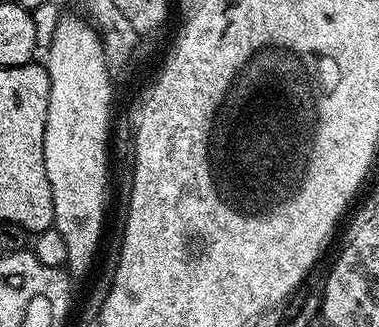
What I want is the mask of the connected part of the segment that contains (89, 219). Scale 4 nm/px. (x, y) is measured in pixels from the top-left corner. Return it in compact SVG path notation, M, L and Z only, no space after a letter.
M67 16L61 19L58 25L55 27L54 37L50 41L50 45L47 48L47 54L49 54L49 61L47 60L47 68L49 71L49 102L47 103L47 127L45 128L45 134L43 135L43 155L45 156L45 166L47 167L47 179L51 183L51 199L53 200L53 223L54 226L63 235L63 239L67 242L67 259L69 264L67 266L68 272L70 274L76 275L76 273L85 273L93 265L93 260L97 257L97 244L101 241L101 228L105 225L105 196L109 193L109 179L111 183L111 173L109 177L109 157L111 161L111 147L109 151L109 137L111 141L111 126L114 124L115 116L113 117L113 88L115 88L115 82L112 77L109 76L109 68L107 67L107 59L105 58L105 48L101 42L101 34L89 24L88 20L80 19L81 21L76 21L75 18Z

